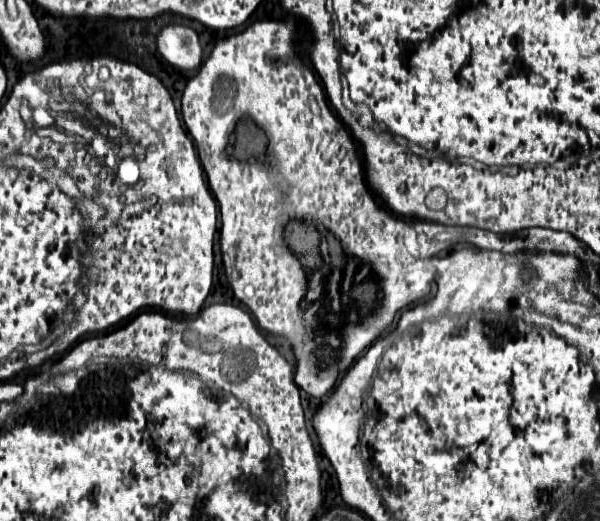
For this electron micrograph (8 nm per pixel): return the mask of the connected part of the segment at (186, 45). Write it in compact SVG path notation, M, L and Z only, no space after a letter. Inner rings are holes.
M166 24L156 34L158 52L176 68L196 70L202 62L198 34L182 24Z

